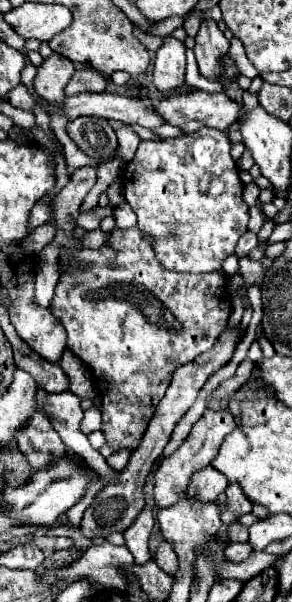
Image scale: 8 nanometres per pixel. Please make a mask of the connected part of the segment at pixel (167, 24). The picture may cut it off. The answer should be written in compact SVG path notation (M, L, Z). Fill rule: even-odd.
M182 16L182 18L168 18L168 20L160 20L156 26L152 26L152 36L170 36L174 28L178 28L184 18L188 16Z

